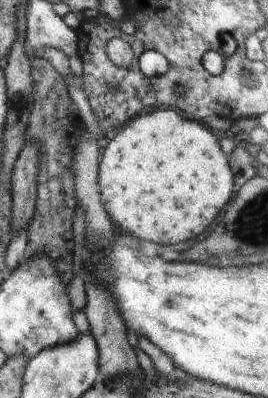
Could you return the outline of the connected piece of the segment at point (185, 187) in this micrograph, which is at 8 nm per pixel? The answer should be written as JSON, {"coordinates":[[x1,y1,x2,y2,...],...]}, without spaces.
{"coordinates":[[152,109,144,112,140,117,136,116,135,119,123,127,122,131,108,143,102,155,102,161,99,164,99,177,98,184,100,187,101,201,104,205,105,211,109,214,111,221,114,223,115,228,120,232,126,233,136,240,151,241,152,243,169,245,174,247,182,247,184,241,190,241,194,237,198,237,200,233,204,233,212,221,218,217,218,213,224,209,224,205,230,201,232,197,232,189,234,189,231,168,229,167,228,155,226,155,219,145,219,141,211,133,202,121,193,117,182,117,172,109]]}

